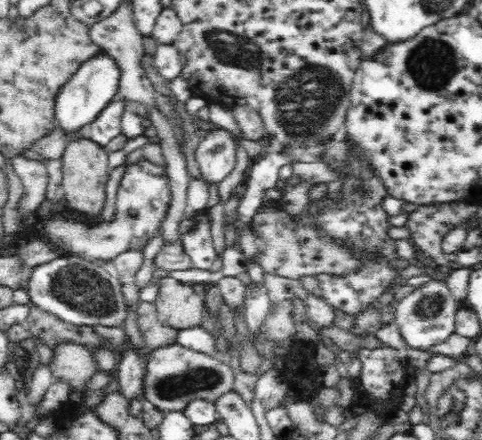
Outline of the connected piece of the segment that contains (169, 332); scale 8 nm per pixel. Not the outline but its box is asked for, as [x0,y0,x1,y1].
[134,301,178,352]

